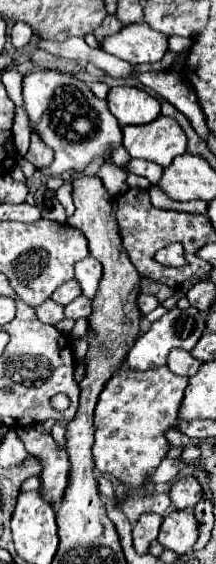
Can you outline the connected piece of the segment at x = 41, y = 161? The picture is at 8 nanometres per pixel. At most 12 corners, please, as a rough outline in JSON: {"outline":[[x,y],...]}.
{"outline":[[31,134],[25,156],[35,168],[47,168],[53,162],[51,148]]}

